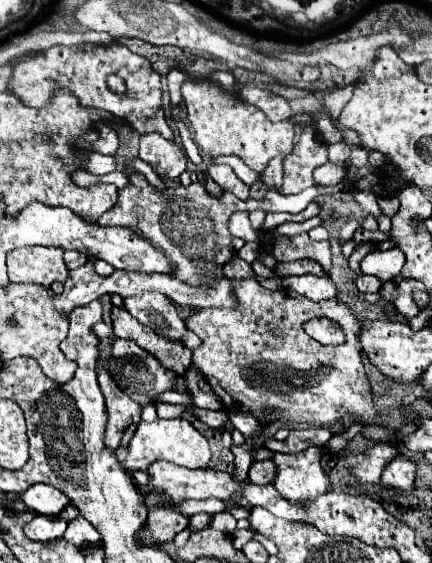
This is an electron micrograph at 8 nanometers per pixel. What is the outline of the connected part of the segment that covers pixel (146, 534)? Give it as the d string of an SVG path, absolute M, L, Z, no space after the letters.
M169 507L151 509L147 523L143 525L141 531L137 531L139 535L137 539L143 545L163 545L167 541L173 541L173 537L183 529L187 529L187 525L189 525L189 519L175 513Z

